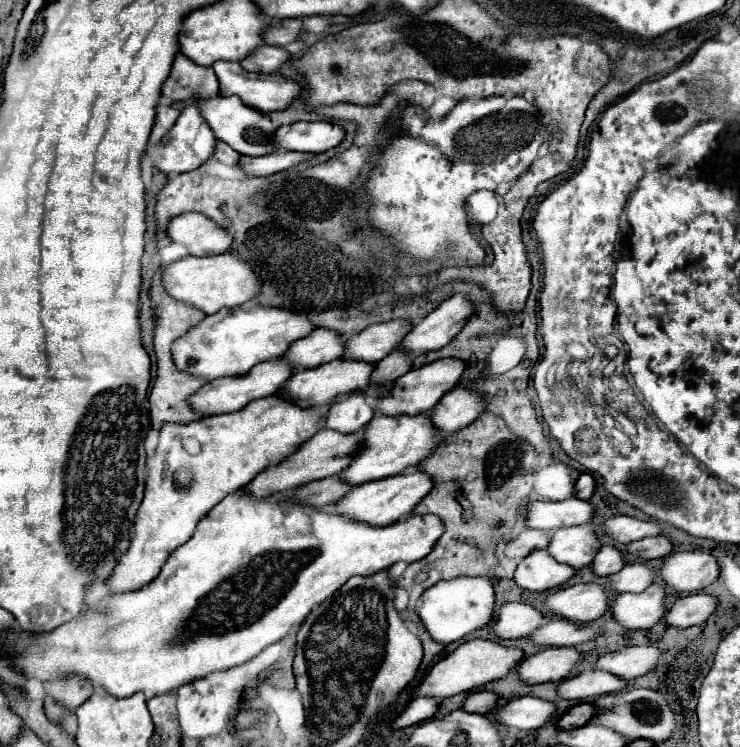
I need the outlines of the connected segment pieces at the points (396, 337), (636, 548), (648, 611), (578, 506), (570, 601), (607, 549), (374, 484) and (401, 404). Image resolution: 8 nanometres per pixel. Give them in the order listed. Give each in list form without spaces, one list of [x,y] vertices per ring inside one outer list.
[[[391,319],[383,323],[373,323],[345,343],[345,359],[377,363],[393,349],[397,349],[397,345],[411,331],[411,327],[413,321],[409,319]]]
[[[663,535],[647,537],[647,539],[639,539],[635,543],[629,543],[627,549],[641,559],[659,559],[659,557],[667,557],[673,553],[673,541]]]
[[[653,583],[643,593],[621,593],[611,605],[613,617],[627,629],[651,629],[667,613],[665,589]]]
[[[571,497],[565,501],[535,501],[535,503],[529,503],[527,525],[531,529],[557,531],[561,527],[589,523],[593,515],[595,515],[593,503],[577,497]]]
[[[587,583],[559,589],[545,599],[545,605],[551,613],[561,615],[569,621],[589,623],[605,615],[609,609],[609,597],[603,591],[603,585]]]
[[[603,545],[599,549],[599,555],[595,557],[595,561],[591,563],[591,569],[599,575],[599,577],[609,577],[617,571],[621,571],[625,567],[625,559],[621,555],[619,549],[611,547],[611,545]]]
[[[413,469],[411,473],[401,473],[395,477],[385,477],[379,481],[369,481],[367,485],[359,485],[355,487],[351,493],[347,493],[345,499],[341,499],[339,503],[335,503],[331,509],[335,513],[347,515],[351,519],[359,519],[363,523],[375,523],[375,525],[387,525],[387,523],[395,523],[399,519],[405,519],[433,489],[433,479],[431,475],[427,475],[421,469]]]
[[[439,359],[435,363],[427,363],[427,367],[419,367],[419,369],[411,369],[407,375],[399,377],[393,383],[393,389],[387,397],[379,399],[379,407],[385,415],[419,415],[419,413],[427,413],[431,411],[439,399],[451,391],[455,385],[459,385],[461,377],[465,371],[465,361],[461,359]]]

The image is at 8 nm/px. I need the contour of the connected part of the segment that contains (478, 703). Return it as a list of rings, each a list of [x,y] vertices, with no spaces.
[[[479,691],[479,693],[473,693],[473,695],[469,695],[465,699],[463,709],[471,711],[471,713],[485,715],[485,713],[489,713],[489,711],[493,711],[497,707],[497,699],[499,697],[495,693],[491,693],[491,691]]]

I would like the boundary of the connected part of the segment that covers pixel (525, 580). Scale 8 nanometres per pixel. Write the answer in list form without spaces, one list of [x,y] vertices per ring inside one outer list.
[[[547,551],[529,553],[515,571],[515,583],[521,589],[543,593],[561,587],[567,583],[577,571],[569,565],[559,565]]]

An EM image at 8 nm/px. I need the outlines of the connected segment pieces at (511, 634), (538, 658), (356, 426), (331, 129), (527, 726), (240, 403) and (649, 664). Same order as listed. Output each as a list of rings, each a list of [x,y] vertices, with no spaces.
[[[505,603],[499,609],[493,631],[503,639],[521,639],[535,633],[549,619],[527,603]]]
[[[547,647],[535,655],[529,655],[519,663],[519,677],[529,683],[557,683],[571,677],[577,663],[583,659],[583,653],[575,647]]]
[[[349,393],[333,401],[325,415],[325,427],[341,433],[355,433],[363,429],[373,417],[373,409],[359,393]]]
[[[297,121],[277,129],[275,141],[287,151],[323,153],[345,139],[345,129],[327,121]]]
[[[517,697],[499,709],[499,721],[523,731],[545,727],[557,713],[557,705],[537,697]]]
[[[273,359],[273,361],[263,361],[255,365],[247,375],[237,375],[237,377],[221,377],[215,381],[209,381],[207,387],[201,387],[193,397],[191,397],[191,407],[195,407],[201,415],[215,415],[215,413],[233,413],[243,409],[247,403],[275,395],[281,391],[285,381],[293,375],[295,367],[285,361],[285,359]]]
[[[645,645],[645,647],[625,647],[613,653],[605,653],[597,659],[595,669],[609,671],[621,679],[635,679],[647,675],[655,669],[659,661],[659,647]]]

